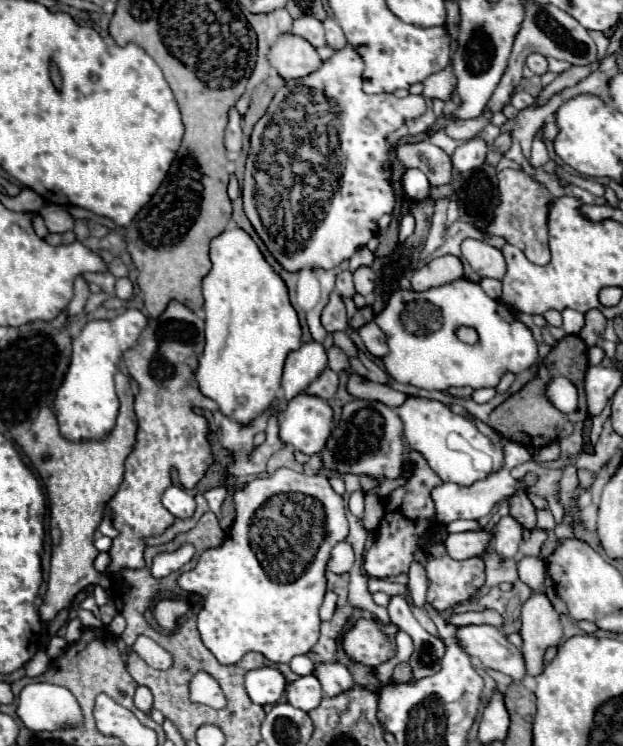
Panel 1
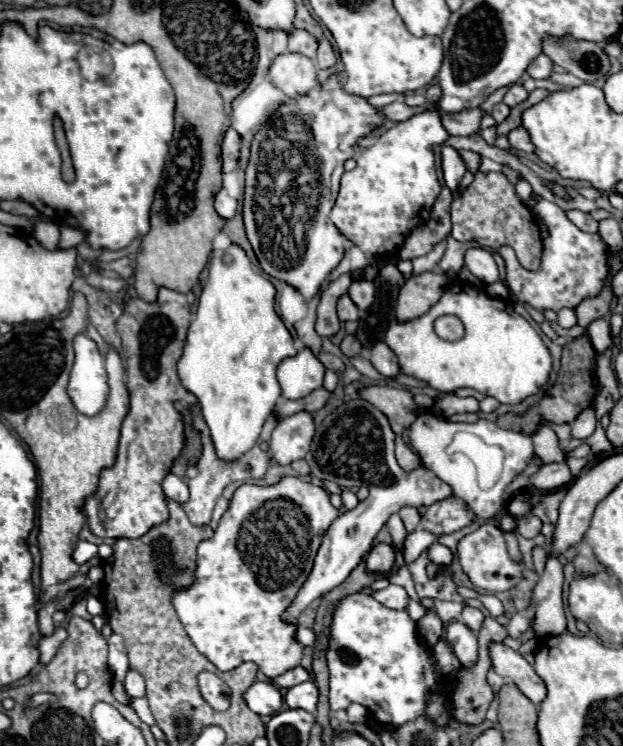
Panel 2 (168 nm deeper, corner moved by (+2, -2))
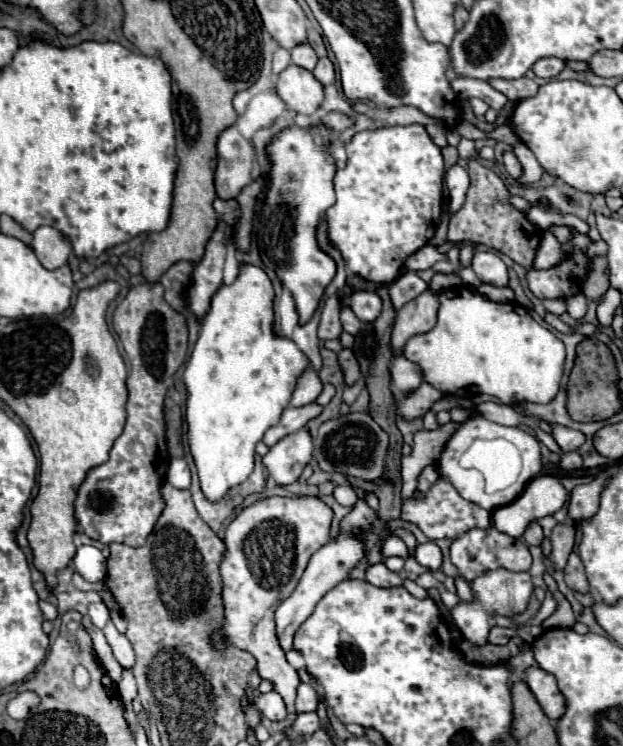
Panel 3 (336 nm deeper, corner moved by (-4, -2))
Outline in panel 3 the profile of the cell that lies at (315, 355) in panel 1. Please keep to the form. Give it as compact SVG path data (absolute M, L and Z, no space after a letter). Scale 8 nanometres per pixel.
M308 369L298 379L298 385L296 385L296 391L292 395L290 405L292 407L304 407L306 403L314 403L314 399L320 395L320 391L322 391L322 383L320 383L318 375L312 369Z

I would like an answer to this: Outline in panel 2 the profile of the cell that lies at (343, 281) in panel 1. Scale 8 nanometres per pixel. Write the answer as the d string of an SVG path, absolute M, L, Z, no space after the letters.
M342 295L338 299L338 317L340 321L350 321L350 319L358 319L358 307L352 303L352 299L348 295Z

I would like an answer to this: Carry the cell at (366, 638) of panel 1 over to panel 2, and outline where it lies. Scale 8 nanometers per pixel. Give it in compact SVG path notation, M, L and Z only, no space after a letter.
M356 593L340 601L328 645L330 709L362 703L380 723L406 723L424 713L426 693L446 693L448 681L432 667L430 651L416 637L408 611L394 611L374 597Z

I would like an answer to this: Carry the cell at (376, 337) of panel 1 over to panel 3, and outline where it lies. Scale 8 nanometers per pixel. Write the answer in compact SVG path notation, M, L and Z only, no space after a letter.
M402 355L392 361L390 373L392 373L392 383L396 385L396 389L400 391L402 397L412 395L420 387L420 383L424 381L422 379L422 369L416 363L402 357Z

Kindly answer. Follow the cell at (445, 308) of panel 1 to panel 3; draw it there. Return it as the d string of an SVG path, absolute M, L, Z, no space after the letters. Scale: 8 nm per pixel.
M456 287L456 289L446 289L439 294L440 307L438 311L438 323L436 323L432 331L424 333L424 335L414 335L406 347L404 347L404 357L418 363L424 371L424 381L434 385L436 389L440 389L444 395L454 395L456 391L456 397L474 397L476 393L486 393L486 395L494 395L498 397L502 403L506 405L516 405L516 403L550 403L556 393L558 393L558 385L560 385L560 377L562 377L562 369L564 369L564 343L552 333L548 331L546 327L538 325L532 315L518 303L494 303L490 299L486 299L484 295L480 295L478 291L470 289L470 287Z

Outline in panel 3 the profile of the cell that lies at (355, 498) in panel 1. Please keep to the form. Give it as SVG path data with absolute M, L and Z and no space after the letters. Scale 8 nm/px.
M338 485L338 487L334 487L334 499L340 503L340 505L346 505L346 507L352 507L352 505L356 505L356 501L358 501L358 497L356 497L356 493L352 491L352 487L348 487L348 485Z

